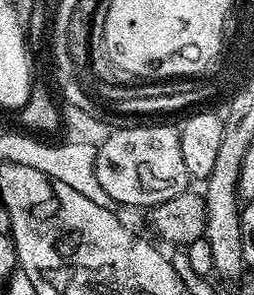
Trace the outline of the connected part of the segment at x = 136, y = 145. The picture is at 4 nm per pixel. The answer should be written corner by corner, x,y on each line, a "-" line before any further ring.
135,125
132,129
112,130
107,140
96,152
95,170
98,182
111,198
119,205
160,205
165,199
173,199
173,195
188,192
189,178
185,167
185,158
181,155
181,139
179,130
171,125

